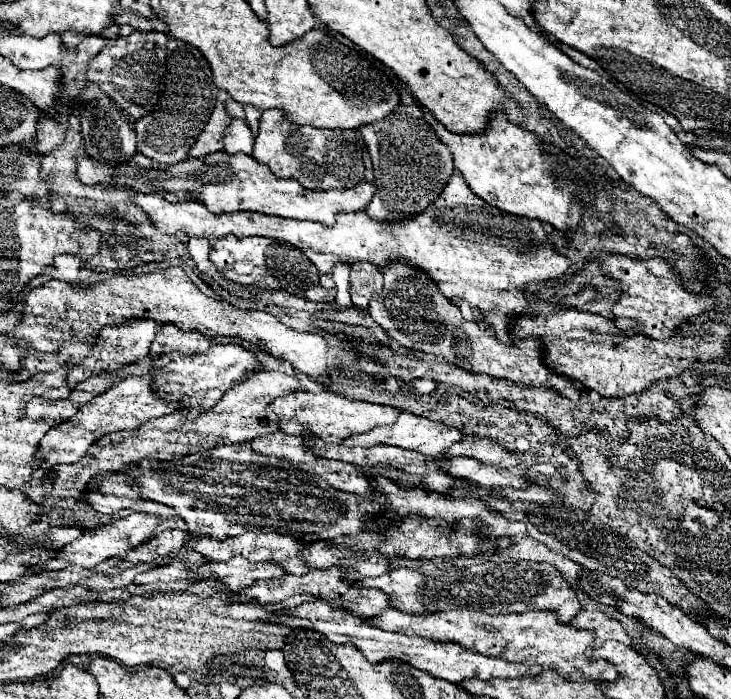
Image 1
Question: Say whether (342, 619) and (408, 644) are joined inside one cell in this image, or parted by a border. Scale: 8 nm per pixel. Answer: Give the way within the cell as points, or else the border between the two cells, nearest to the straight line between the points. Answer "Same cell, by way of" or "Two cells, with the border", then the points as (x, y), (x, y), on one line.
Same cell, by way of (366, 633)

